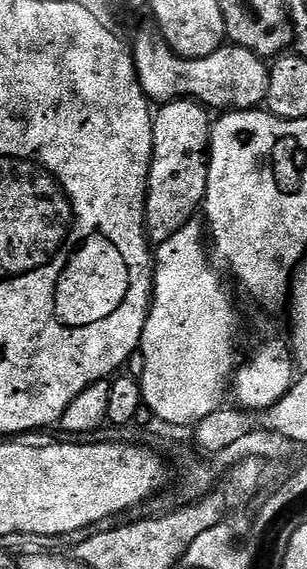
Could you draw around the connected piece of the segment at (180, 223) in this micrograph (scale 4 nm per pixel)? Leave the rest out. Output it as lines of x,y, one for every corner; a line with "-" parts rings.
178,98
176,102
164,102
154,111
153,156
149,168
145,204
148,242
158,244
169,240
169,236
181,232
181,228
185,228
185,224
200,213
203,197
207,194
207,156
211,148
212,121
212,115
202,105
189,98

